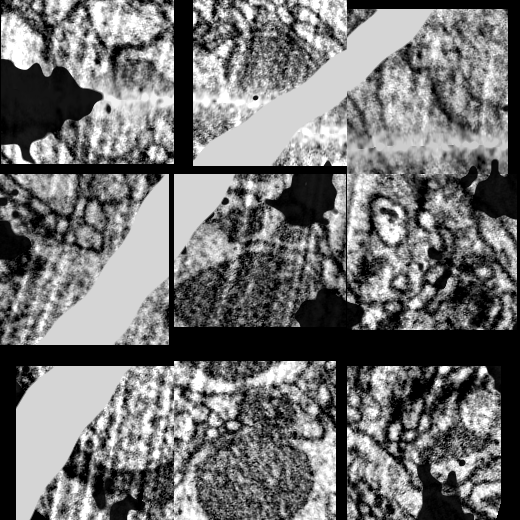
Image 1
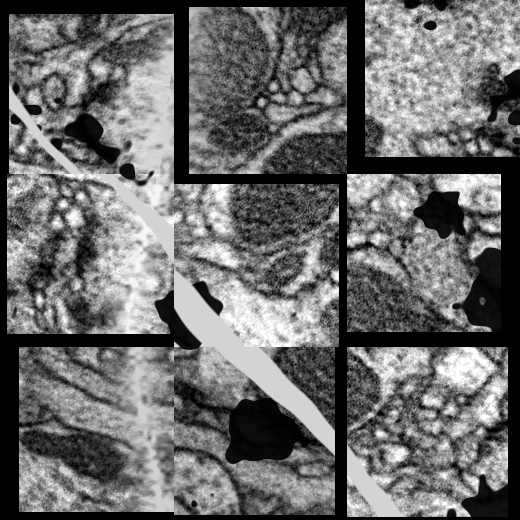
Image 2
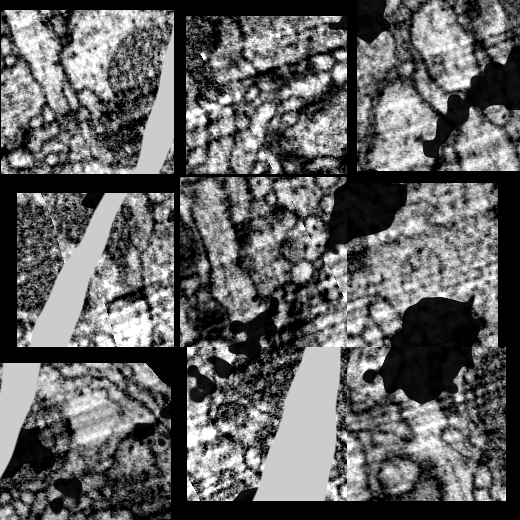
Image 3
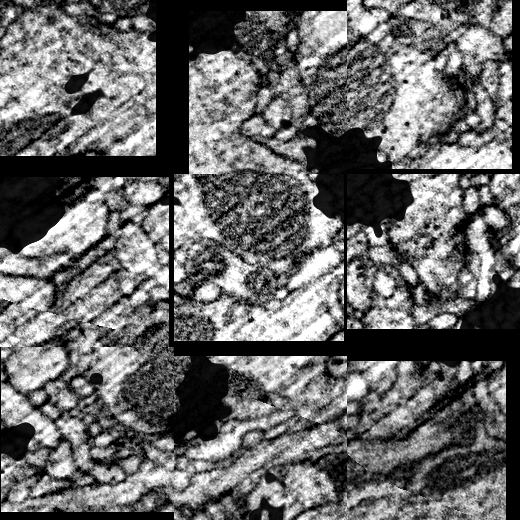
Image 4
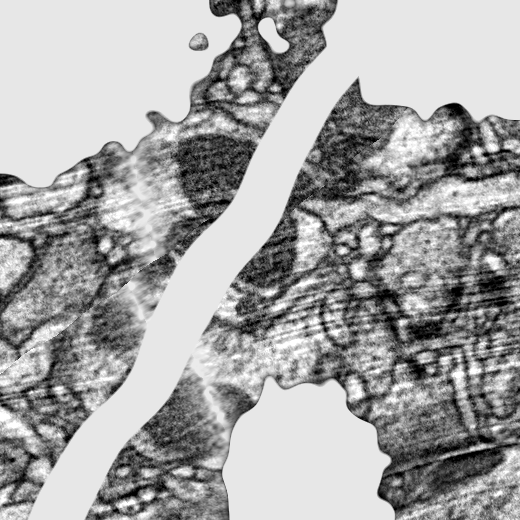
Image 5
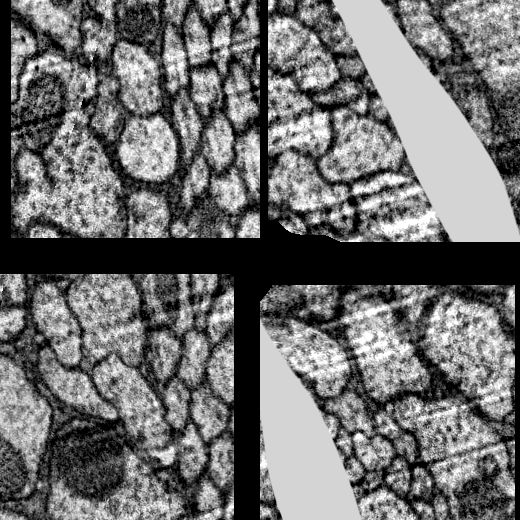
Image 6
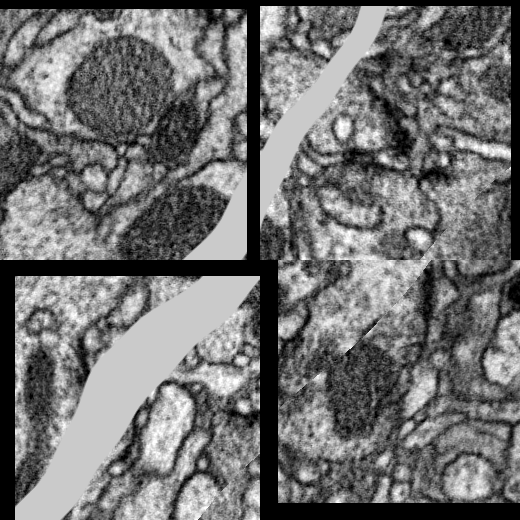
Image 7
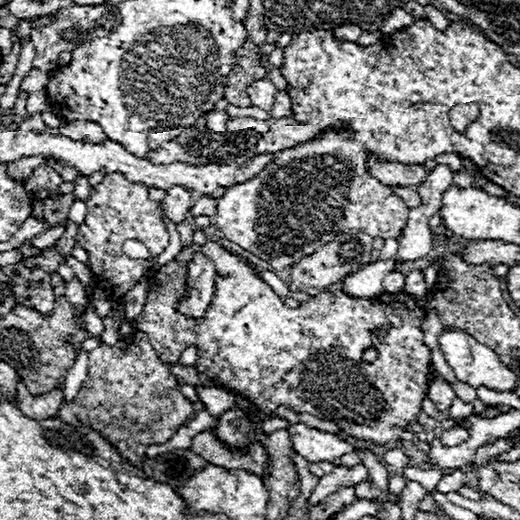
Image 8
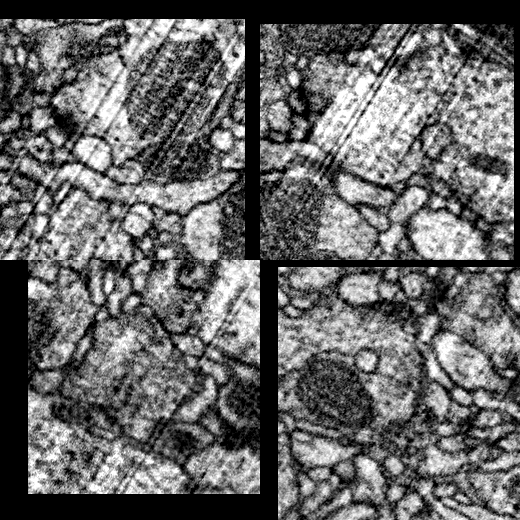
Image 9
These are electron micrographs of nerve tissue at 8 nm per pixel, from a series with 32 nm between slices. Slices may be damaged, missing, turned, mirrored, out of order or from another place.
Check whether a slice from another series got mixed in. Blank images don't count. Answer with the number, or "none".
6

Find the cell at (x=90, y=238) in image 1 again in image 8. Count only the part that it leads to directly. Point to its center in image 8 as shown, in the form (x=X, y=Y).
(x=391, y=174)

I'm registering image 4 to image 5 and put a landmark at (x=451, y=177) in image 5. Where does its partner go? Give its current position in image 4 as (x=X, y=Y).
(x=444, y=145)

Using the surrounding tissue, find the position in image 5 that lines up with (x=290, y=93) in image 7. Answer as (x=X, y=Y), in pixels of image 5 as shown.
(x=419, y=246)

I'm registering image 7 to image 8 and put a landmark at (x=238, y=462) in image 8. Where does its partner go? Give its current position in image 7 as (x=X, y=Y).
(x=481, y=341)

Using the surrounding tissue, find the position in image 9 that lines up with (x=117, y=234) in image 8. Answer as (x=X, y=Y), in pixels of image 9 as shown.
(x=80, y=252)

